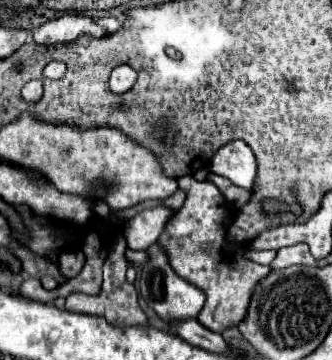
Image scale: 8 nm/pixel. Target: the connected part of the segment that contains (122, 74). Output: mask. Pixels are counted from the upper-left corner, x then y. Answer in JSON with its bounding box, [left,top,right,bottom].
[109,65,137,93]

